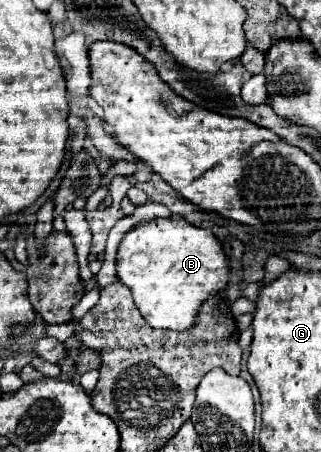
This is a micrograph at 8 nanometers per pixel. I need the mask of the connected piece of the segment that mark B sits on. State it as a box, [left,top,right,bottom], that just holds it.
[116,217,230,331]

